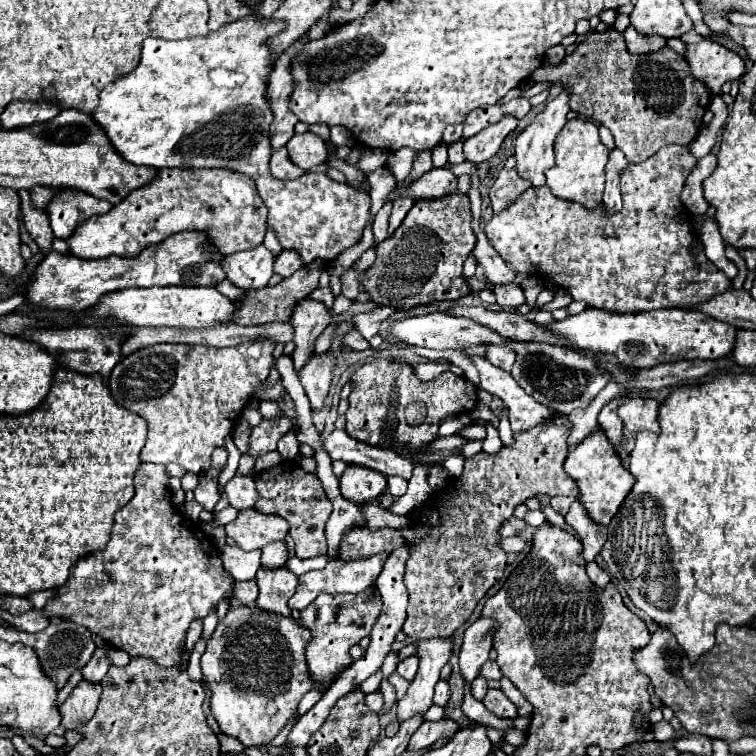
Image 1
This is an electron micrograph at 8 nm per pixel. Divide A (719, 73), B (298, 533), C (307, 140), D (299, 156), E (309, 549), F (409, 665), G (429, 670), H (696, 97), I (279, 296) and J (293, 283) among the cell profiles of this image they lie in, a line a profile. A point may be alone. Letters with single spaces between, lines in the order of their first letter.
A
B E
C D
F
G
H
I J

